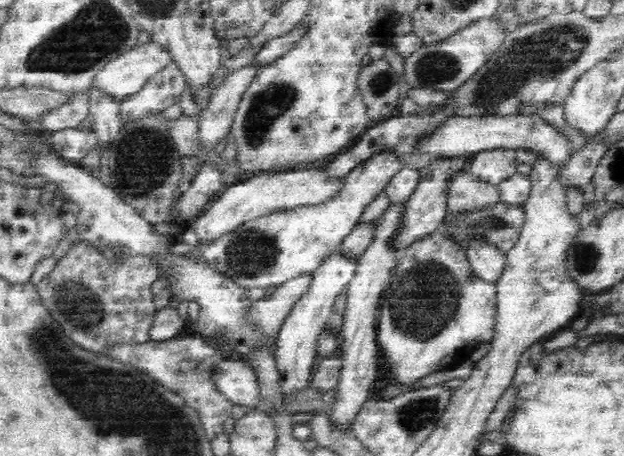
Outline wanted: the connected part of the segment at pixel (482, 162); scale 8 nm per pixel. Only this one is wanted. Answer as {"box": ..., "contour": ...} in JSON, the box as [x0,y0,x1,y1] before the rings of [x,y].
{"box":[470,147,518,186],"contour":[[[491,147],[473,153],[470,173],[479,181],[500,186],[517,174],[518,161],[513,148]]]}

